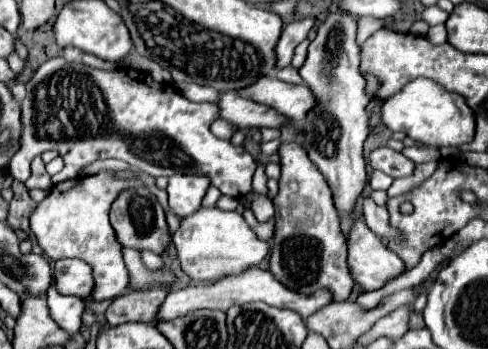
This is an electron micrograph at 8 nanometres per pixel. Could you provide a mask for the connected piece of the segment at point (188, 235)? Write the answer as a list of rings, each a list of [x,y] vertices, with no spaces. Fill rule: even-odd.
[[[201,207],[193,215],[183,217],[179,229],[173,233],[173,245],[181,269],[193,281],[217,281],[227,275],[237,275],[261,263],[269,253],[269,245],[255,235],[239,211],[223,211],[219,207]]]

